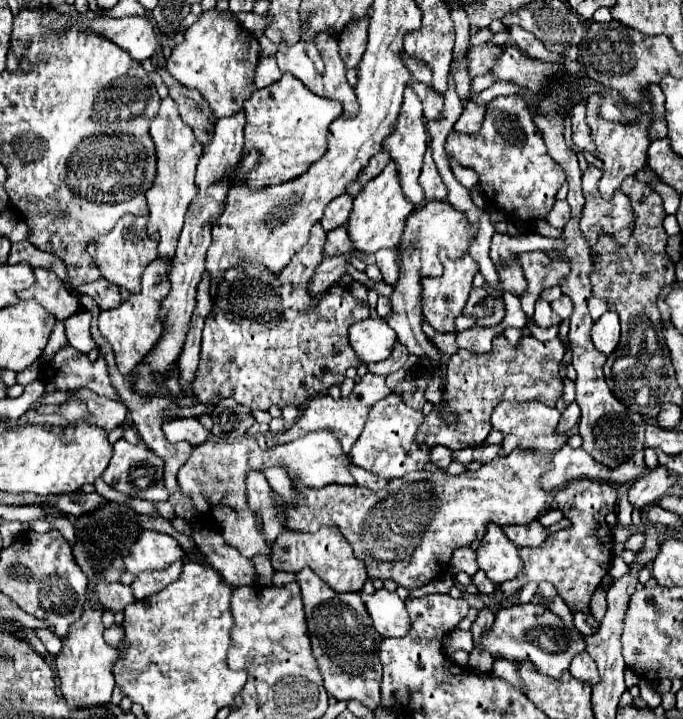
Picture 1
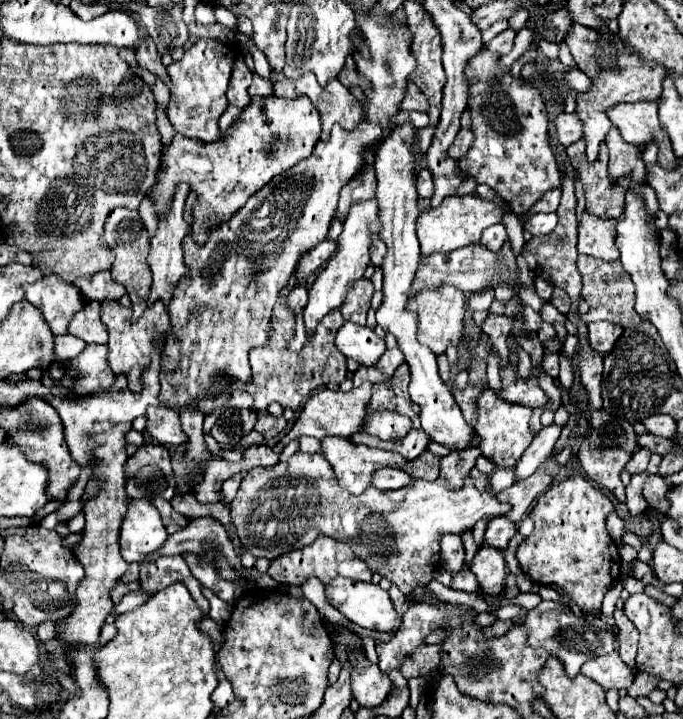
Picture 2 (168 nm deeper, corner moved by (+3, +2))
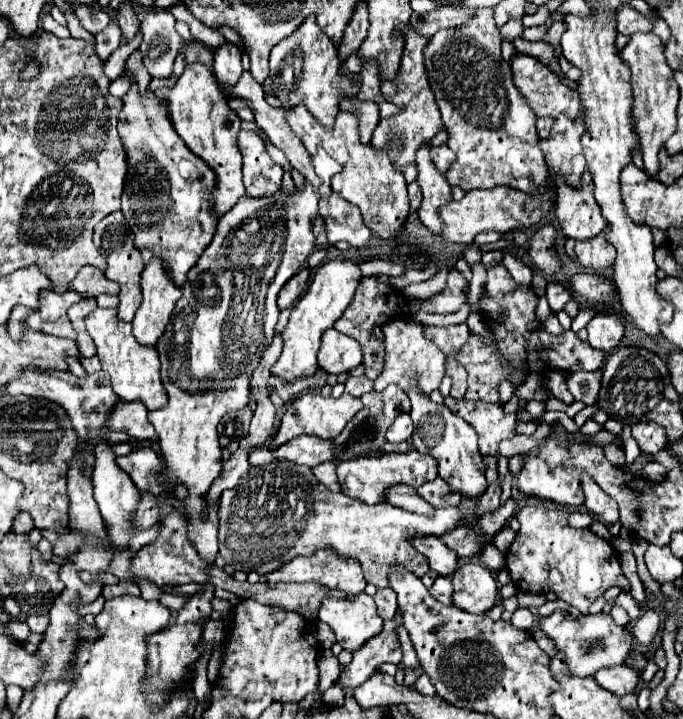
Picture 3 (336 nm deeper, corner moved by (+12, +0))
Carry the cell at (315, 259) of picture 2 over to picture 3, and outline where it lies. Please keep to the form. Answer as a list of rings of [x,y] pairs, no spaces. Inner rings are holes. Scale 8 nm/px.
[[[300,270],[296,276],[292,276],[292,280],[288,284],[284,284],[284,290],[280,290],[278,300],[276,300],[278,306],[280,306],[280,310],[286,310],[286,308],[294,306],[294,302],[300,298],[302,290],[306,288],[308,276],[310,276],[308,270]]]

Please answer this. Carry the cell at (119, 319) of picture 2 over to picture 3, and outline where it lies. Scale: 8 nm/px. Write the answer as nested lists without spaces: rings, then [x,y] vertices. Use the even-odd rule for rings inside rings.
[[[96,308],[86,318],[86,330],[96,344],[96,356],[102,362],[102,370],[110,376],[112,390],[116,392],[116,396],[120,400],[124,400],[124,402],[140,400],[146,404],[148,410],[166,406],[168,396],[166,396],[166,390],[160,380],[158,352],[152,346],[142,346],[136,342],[136,338],[132,336],[132,324],[120,322],[114,310],[108,310],[104,314],[102,308]]]

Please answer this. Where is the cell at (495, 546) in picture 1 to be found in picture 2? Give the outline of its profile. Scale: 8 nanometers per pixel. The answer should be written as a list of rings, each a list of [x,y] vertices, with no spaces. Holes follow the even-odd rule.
[[[483,544],[471,564],[471,570],[475,572],[477,580],[479,580],[479,590],[497,596],[503,590],[505,584],[505,558],[503,558],[503,550],[497,548],[489,548],[487,544]]]

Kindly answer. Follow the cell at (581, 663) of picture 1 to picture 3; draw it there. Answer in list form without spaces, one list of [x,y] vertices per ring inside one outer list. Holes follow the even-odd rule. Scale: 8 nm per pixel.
[[[624,664],[624,666],[614,666],[614,668],[600,670],[594,678],[608,692],[624,696],[636,692],[638,682],[640,682],[640,672],[636,668]]]

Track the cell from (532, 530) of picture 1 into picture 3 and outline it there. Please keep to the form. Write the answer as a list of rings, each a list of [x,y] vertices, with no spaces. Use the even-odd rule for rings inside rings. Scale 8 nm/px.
[[[458,526],[456,530],[448,532],[448,534],[442,534],[438,536],[452,552],[456,552],[458,558],[472,558],[480,552],[482,544],[480,544],[480,538],[478,534],[468,528],[468,526]]]

